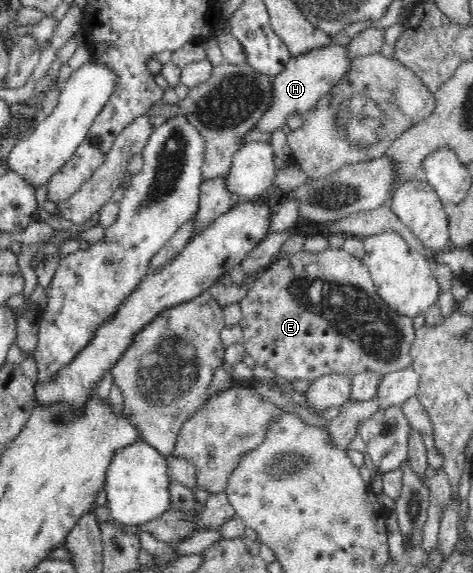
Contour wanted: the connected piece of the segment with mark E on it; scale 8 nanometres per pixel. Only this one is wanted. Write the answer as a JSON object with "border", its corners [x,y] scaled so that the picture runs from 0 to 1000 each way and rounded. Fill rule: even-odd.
{"border":[[[696,433],[670,442],[643,440],[630,443],[607,443],[600,450],[575,459],[575,466],[560,469],[537,496],[522,506],[520,517],[510,524],[512,555],[505,564],[512,572],[512,600],[518,604],[520,616],[543,630],[543,637],[556,637],[573,644],[586,658],[598,663],[649,661],[666,663],[691,653],[721,653],[748,656],[767,646],[791,646],[803,654],[860,644],[871,637],[867,618],[869,600],[877,592],[877,574],[873,572],[873,555],[844,550],[839,543],[825,538],[805,522],[791,499],[784,478],[765,454],[748,450],[736,438]]]}

